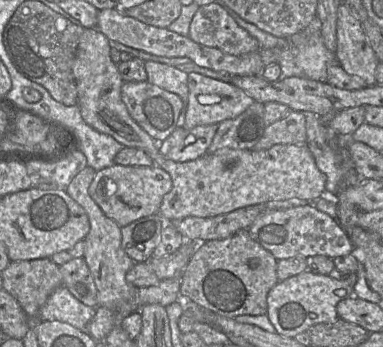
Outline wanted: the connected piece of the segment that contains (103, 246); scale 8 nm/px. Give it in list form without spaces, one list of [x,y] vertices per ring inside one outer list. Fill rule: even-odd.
[[[86,166],[71,180],[65,191],[85,210],[90,222],[90,230],[83,240],[85,243],[83,258],[97,287],[98,306],[115,308],[119,300],[128,299],[128,292],[133,286],[127,282],[126,273],[135,262],[122,248],[121,227],[107,217],[89,195],[89,186],[95,173],[96,171],[93,168]]]

